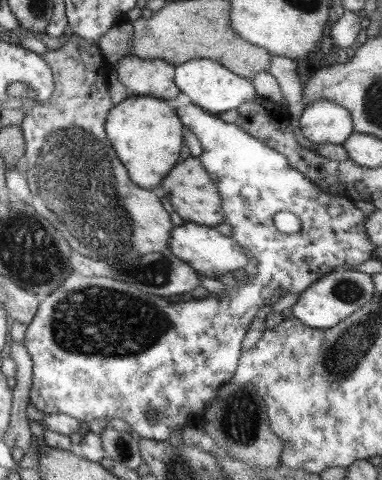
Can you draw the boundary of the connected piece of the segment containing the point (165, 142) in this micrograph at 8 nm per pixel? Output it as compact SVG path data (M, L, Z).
M126 90L125 99L108 112L104 130L118 161L127 171L128 179L143 189L157 191L163 178L180 159L183 126L176 110L168 107L165 101L151 96L135 96Z

